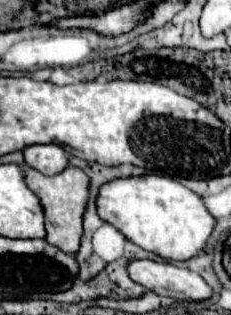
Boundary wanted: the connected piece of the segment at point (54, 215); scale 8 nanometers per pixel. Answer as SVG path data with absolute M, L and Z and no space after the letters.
M23 167L23 177L25 177L27 187L41 201L41 207L45 213L45 231L47 231L45 241L49 241L51 245L57 245L65 253L75 253L79 249L79 239L83 233L81 215L85 211L87 197L89 197L89 193L87 193L89 177L77 167L67 167L65 171L61 171L57 175L43 175L31 167Z

